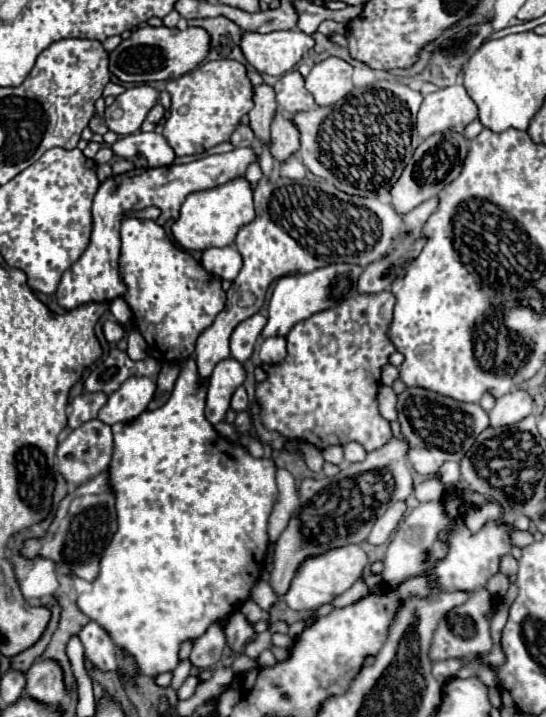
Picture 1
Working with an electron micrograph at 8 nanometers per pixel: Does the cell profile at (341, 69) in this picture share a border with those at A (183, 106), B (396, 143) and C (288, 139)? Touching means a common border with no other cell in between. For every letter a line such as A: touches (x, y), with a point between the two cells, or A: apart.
A: apart
B: touches (337, 100)
C: apart

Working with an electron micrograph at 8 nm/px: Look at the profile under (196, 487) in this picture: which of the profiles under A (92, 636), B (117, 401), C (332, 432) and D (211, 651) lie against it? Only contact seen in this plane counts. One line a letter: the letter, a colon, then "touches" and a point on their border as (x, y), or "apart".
A: touches (108, 634)
B: touches (131, 418)
C: apart
D: touches (206, 630)

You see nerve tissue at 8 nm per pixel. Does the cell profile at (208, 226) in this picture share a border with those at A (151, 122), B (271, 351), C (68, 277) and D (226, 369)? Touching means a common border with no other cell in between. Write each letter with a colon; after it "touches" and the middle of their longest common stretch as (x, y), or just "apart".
A: apart
B: apart
C: touches (203, 190)
D: apart

